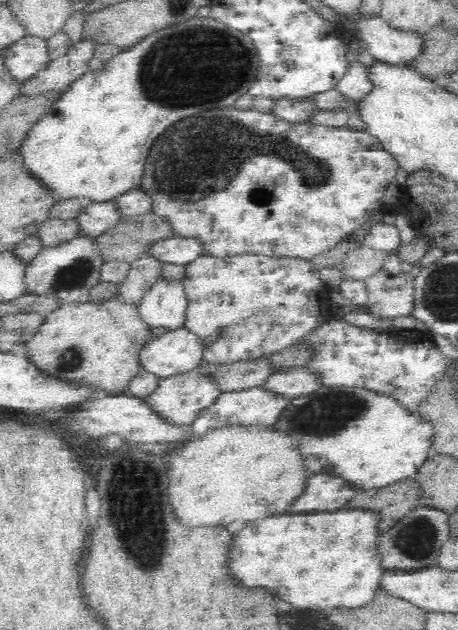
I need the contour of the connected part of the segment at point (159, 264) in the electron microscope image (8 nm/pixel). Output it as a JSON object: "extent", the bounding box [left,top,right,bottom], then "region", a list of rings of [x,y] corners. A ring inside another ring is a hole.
{"extent":[117,254,165,302],"region":[[[151,254],[132,262],[128,275],[120,283],[117,295],[125,301],[140,302],[143,295],[161,278],[163,263],[165,262]]]}

